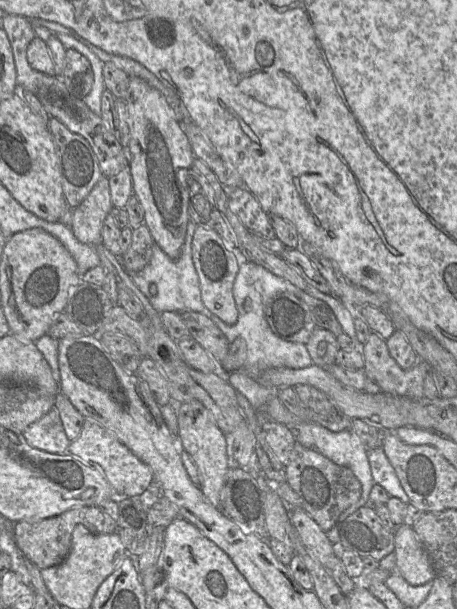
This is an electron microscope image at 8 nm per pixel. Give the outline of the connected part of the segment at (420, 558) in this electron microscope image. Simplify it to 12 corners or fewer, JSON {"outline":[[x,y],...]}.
{"outline":[[411,526],[395,528],[396,572],[432,582],[429,556]]}

